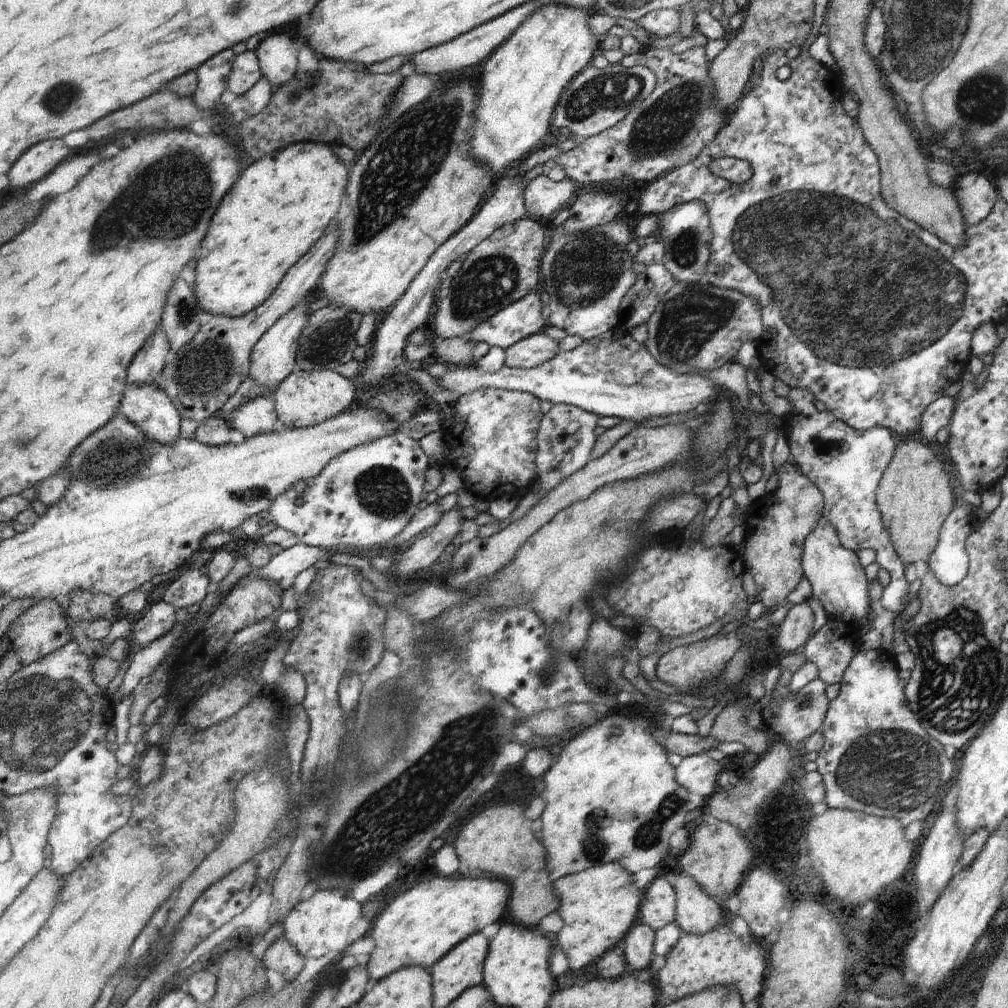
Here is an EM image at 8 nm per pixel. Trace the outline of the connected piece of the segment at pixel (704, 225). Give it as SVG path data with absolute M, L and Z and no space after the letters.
M701 199L689 201L669 209L661 215L659 234L666 246L665 266L678 281L706 283L704 279L711 258L711 225L707 208Z

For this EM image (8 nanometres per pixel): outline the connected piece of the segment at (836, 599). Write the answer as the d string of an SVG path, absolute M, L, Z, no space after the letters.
M821 516L804 538L800 556L802 576L812 588L812 597L821 603L829 617L849 623L853 630L867 614L871 601L867 596L867 579L853 551L839 544L834 528Z

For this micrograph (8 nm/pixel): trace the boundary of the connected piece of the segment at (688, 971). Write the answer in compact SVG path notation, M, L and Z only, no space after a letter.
M717 925L702 935L686 933L666 958L664 967L659 970L659 990L661 990L659 1002L661 1006L673 1004L685 996L701 992L703 988L717 985L734 986L741 996L745 996L745 1004L751 1000L758 1000L764 988L766 960L767 952L763 952L758 940L754 939L750 944L743 944L724 925Z

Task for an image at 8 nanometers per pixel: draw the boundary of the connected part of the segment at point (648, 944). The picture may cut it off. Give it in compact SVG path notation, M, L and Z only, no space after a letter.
M637 922L622 943L630 970L644 976L651 966L656 948L656 930Z

